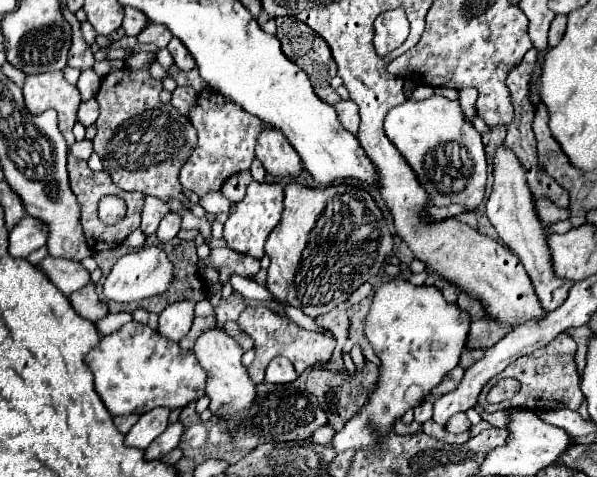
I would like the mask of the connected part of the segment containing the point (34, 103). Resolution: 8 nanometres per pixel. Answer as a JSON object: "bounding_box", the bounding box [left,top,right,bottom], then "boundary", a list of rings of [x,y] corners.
{"bounding_box":[24,71,80,147],"boundary":[[[60,71],[28,75],[24,81],[24,103],[32,115],[40,115],[46,109],[58,113],[58,129],[62,131],[68,147],[74,145],[72,127],[76,123],[76,113],[80,105],[80,91],[70,85]]]}

